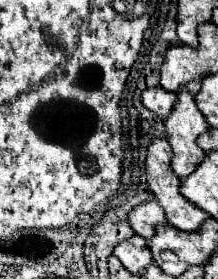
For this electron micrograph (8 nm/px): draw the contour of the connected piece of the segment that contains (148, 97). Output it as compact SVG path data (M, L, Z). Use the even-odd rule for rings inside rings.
M161 86L157 88L149 88L141 94L141 102L145 108L149 108L151 112L155 112L161 118L167 118L177 102L177 94L175 92L167 92Z

